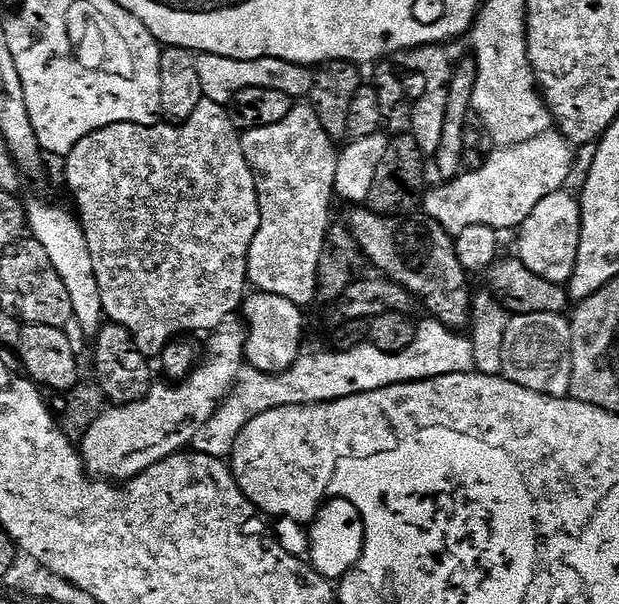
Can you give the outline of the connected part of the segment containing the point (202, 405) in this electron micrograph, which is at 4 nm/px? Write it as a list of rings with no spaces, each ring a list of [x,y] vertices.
[[[222,326],[208,336],[209,360],[205,368],[203,363],[200,369],[194,370],[176,385],[154,382],[147,397],[123,407],[113,405],[101,412],[95,425],[91,425],[91,429],[87,429],[85,436],[79,440],[81,462],[90,476],[101,481],[128,481],[151,469],[151,465],[184,452],[192,444],[195,433],[211,421],[241,378],[246,362],[246,332],[240,326],[233,326]]]

